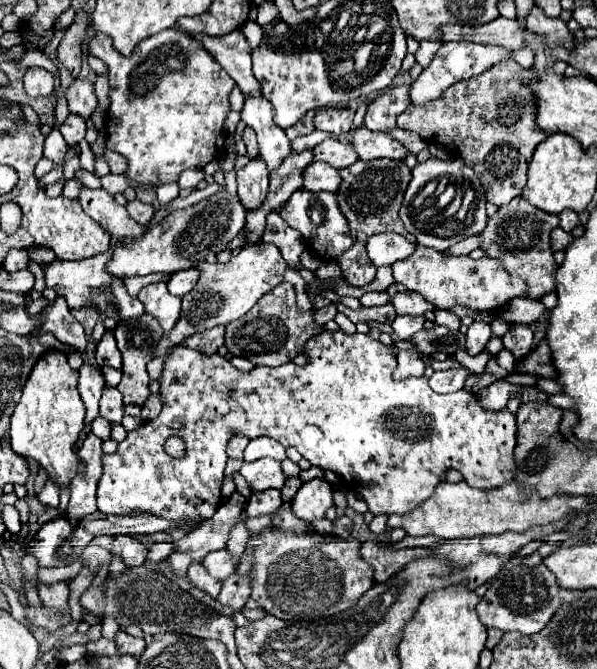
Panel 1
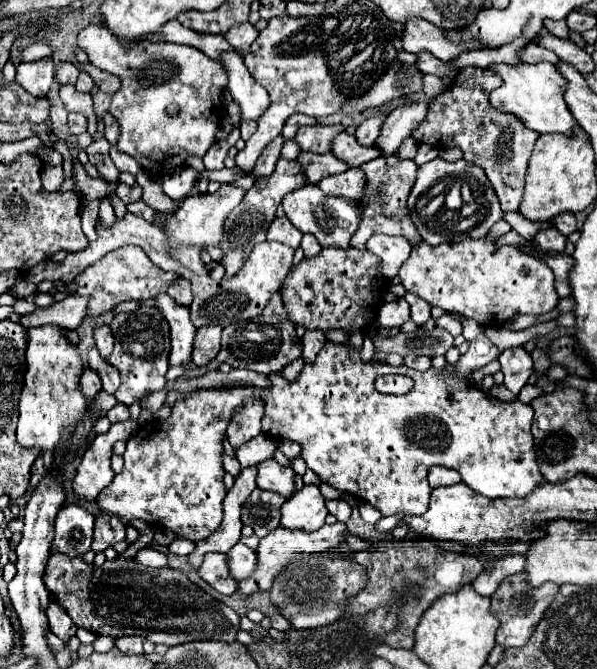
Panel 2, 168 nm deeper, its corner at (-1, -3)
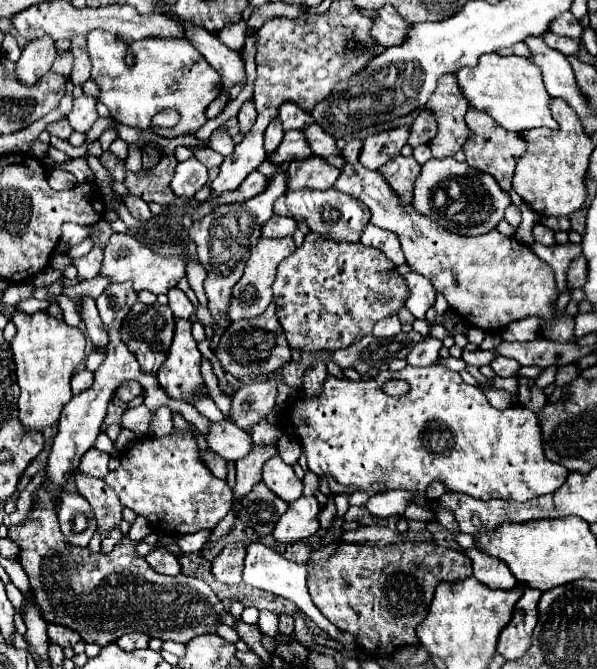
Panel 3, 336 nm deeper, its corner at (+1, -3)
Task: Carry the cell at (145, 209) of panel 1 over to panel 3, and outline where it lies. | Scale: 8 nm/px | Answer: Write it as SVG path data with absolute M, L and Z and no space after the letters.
M127 195L127 197L123 197L123 201L125 201L129 213L131 213L135 219L139 219L139 221L147 221L147 219L151 219L151 211L149 211L147 203L145 203L141 197Z

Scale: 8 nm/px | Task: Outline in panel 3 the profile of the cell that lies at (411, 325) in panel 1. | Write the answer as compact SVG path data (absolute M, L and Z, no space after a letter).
M407 273L403 275L409 287L409 295L407 295L407 309L413 313L415 319L425 319L425 313L429 311L429 307L433 307L435 303L435 289L429 283L429 279L421 277L419 273Z

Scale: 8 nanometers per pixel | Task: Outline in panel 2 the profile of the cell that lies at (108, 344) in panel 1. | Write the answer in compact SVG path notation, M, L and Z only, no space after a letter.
M97 325L93 329L93 339L95 339L95 345L97 345L101 357L107 357L113 351L115 339L113 339L113 333L111 333L109 325Z

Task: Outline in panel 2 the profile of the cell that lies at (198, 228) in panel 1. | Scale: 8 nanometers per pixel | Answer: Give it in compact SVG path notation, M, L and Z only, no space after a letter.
M221 185L217 193L209 195L195 195L195 197L187 197L181 207L177 209L175 215L171 215L167 219L167 227L165 233L169 235L169 247L177 249L181 245L191 245L191 247L201 247L207 249L211 245L219 245L219 239L223 237L223 223L229 211L233 211L239 201L243 199L245 189L235 187L235 185Z

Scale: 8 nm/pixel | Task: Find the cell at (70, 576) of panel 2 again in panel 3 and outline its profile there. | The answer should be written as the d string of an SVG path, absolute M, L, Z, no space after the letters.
M37 489L35 493L35 505L25 519L23 525L9 527L9 539L13 539L21 553L19 563L29 575L29 583L33 589L33 599L39 603L41 613L49 623L59 623L65 627L71 627L81 635L87 643L97 643L99 647L105 647L107 643L117 641L125 633L145 633L147 637L155 637L161 641L177 641L177 643L189 643L197 635L217 633L217 625L221 623L221 617L227 615L227 609L223 607L221 599L211 591L211 587L189 575L161 575L151 569L151 565L135 553L135 541L129 541L123 537L119 545L111 553L91 553L87 547L79 549L73 547L63 539L63 533L59 531L57 511L53 507L53 501L49 495L45 495L43 489Z

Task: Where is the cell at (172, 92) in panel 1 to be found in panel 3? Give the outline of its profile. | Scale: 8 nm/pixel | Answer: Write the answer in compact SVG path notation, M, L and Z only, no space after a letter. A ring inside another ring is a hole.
M97 29L87 33L87 51L93 63L91 79L99 85L99 101L109 107L111 117L127 127L153 131L155 135L167 139L193 135L197 129L201 129L207 123L207 105L223 89L219 73L205 61L205 57L185 39L141 39L133 41L131 45L135 61L129 67L125 63L127 47L129 45L123 43L123 39L117 35L109 35ZM167 107L177 109L181 121L171 129L151 125L153 115Z

